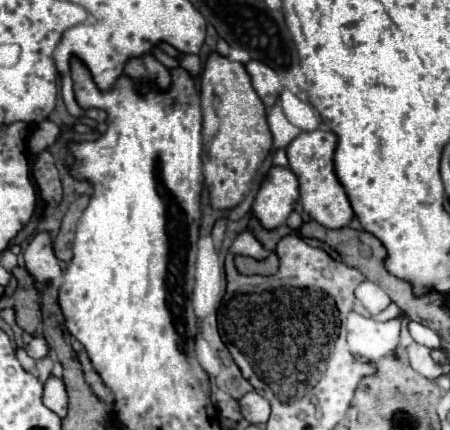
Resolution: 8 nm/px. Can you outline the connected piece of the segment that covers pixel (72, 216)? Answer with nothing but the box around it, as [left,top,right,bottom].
[54,195,90,261]

